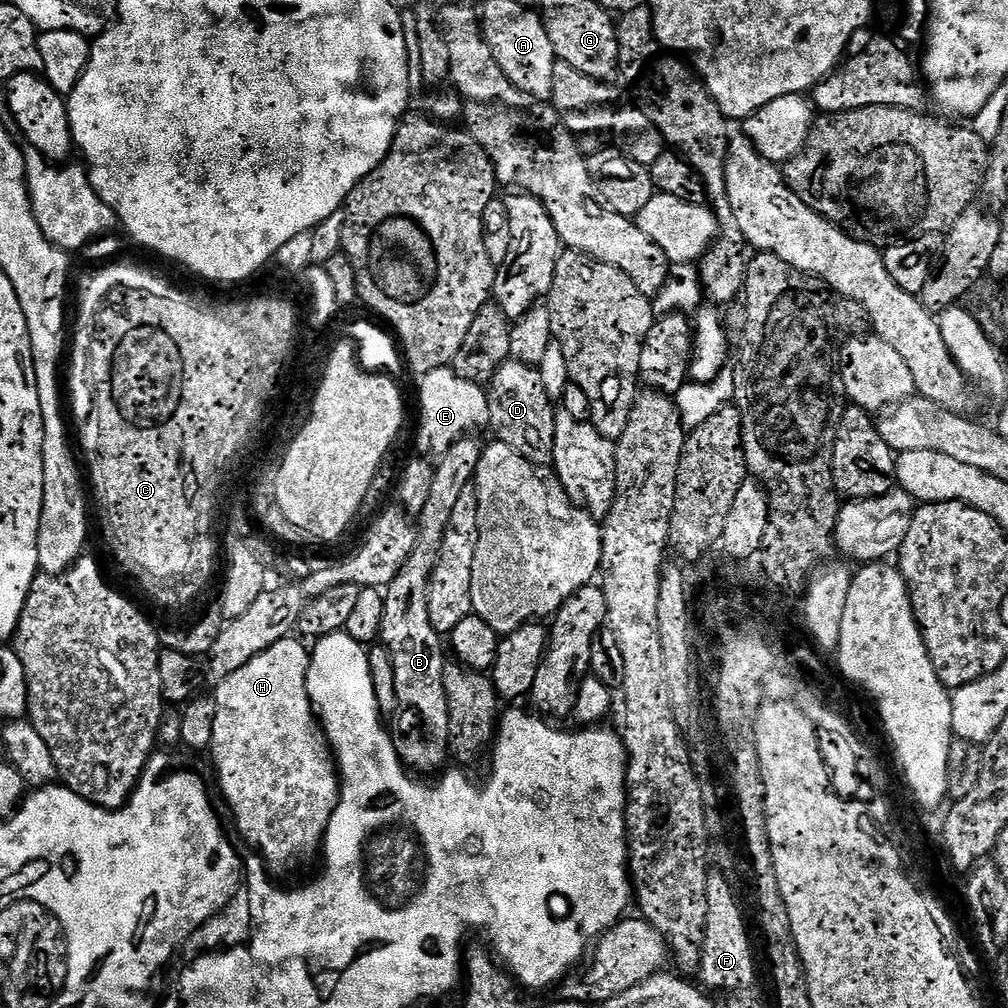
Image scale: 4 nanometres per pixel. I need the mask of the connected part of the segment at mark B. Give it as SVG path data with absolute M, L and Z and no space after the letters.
M476 434L464 436L450 445L435 461L430 495L418 515L420 524L416 528L413 550L406 558L401 572L383 593L385 612L382 614L379 639L394 666L395 711L400 712L400 718L392 732L392 743L395 744L401 761L417 773L439 773L445 767L444 759L450 756L446 686L442 686L446 648L445 645L444 648L440 645L441 633L436 632L430 622L428 583L440 560L440 547L450 524L450 514L454 514L454 506L458 503L462 490L469 488L475 481L478 462L486 447L485 441L480 441L478 437Z

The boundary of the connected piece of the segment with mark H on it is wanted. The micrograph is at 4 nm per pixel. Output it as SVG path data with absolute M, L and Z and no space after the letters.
M285 638L274 642L274 646L267 648L262 654L258 654L242 670L234 670L230 678L219 681L215 685L216 693L216 713L214 714L214 738L210 755L216 759L214 776L218 781L218 791L234 821L235 831L244 838L245 844L251 846L258 853L261 860L273 873L292 872L299 864L308 864L312 859L317 859L321 851L324 834L328 831L328 823L334 814L336 805L340 802L340 782L338 779L338 769L332 755L332 749L328 746L328 738L324 734L323 728L316 714L316 709L312 706L312 700L308 696L308 662L310 659L309 649L304 649L305 641L300 638Z

